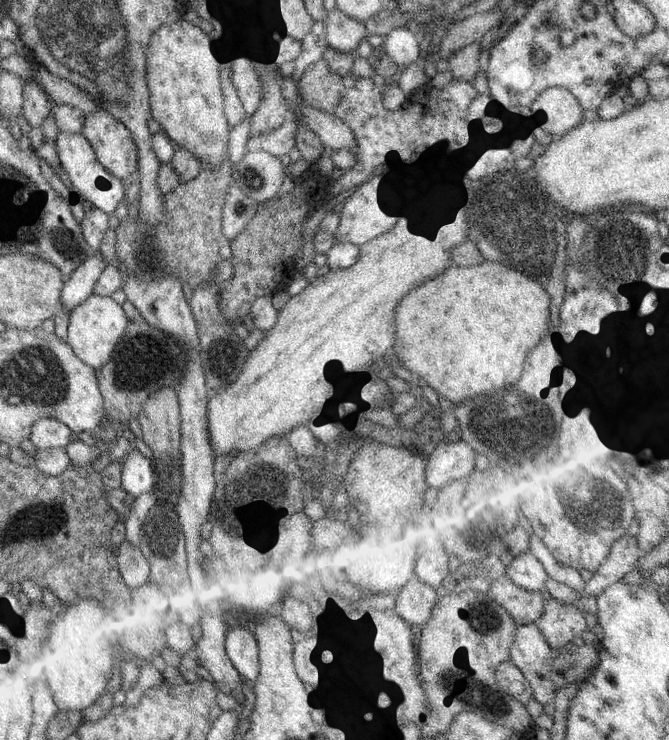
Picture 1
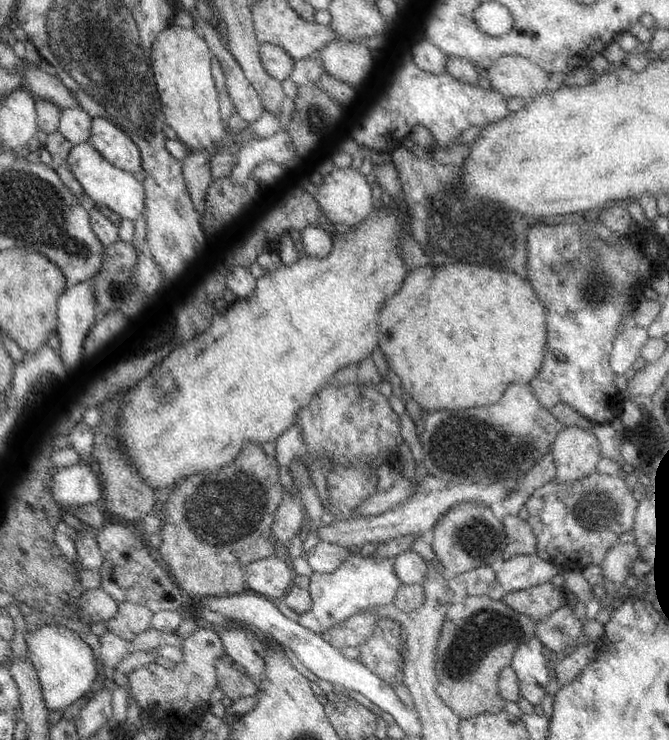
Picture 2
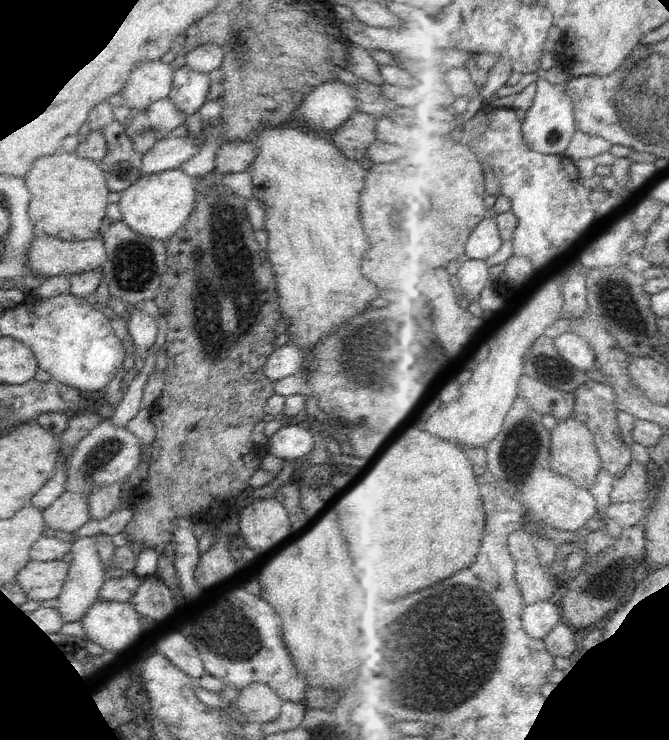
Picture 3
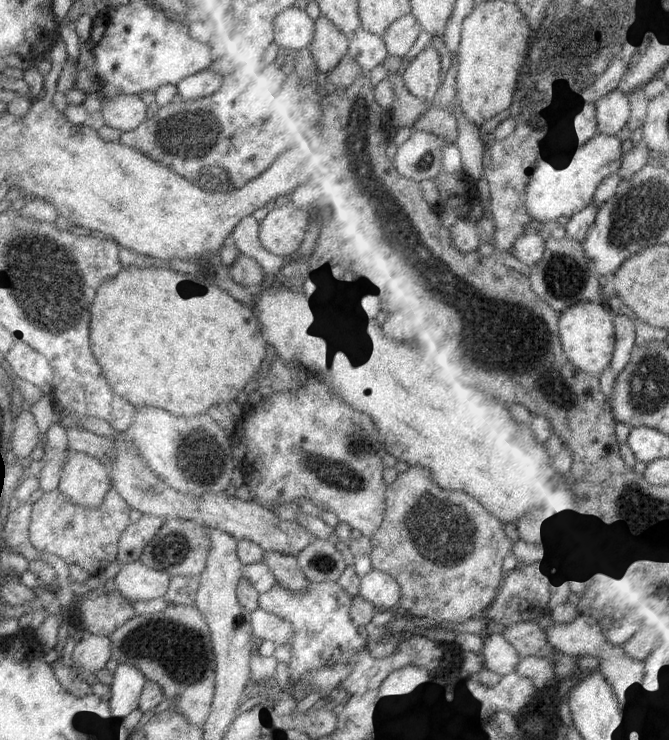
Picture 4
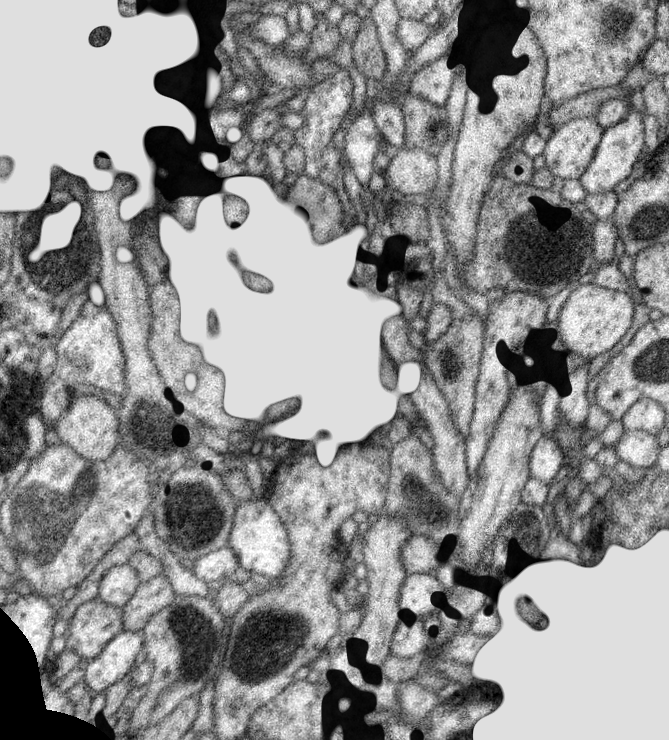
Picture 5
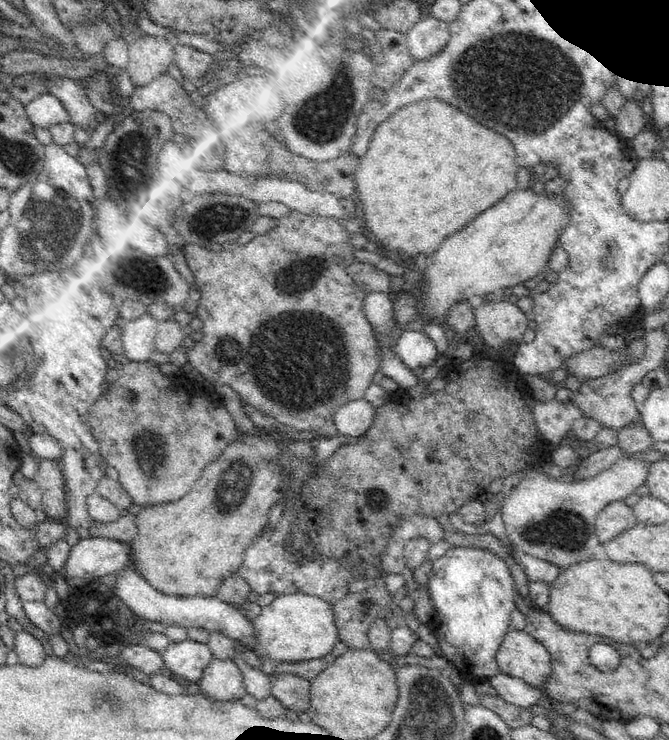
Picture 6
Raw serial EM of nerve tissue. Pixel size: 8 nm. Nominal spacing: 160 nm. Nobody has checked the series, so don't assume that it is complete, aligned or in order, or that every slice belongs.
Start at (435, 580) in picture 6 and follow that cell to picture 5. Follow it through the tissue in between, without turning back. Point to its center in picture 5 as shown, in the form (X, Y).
(622, 145)

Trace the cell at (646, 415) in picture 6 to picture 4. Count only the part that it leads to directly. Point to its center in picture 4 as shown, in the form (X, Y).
(292, 28)

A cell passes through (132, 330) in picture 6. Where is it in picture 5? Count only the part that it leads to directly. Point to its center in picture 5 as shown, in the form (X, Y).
(421, 594)

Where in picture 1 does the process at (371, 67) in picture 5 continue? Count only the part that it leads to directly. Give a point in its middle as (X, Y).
(322, 89)

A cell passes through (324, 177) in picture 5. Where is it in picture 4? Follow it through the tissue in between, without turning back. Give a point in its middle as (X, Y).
(240, 127)

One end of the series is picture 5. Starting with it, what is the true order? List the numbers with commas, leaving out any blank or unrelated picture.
5, 1, 2, 4, 3, 6

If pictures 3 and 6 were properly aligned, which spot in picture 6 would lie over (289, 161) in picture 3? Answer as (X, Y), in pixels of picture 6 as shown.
(193, 550)

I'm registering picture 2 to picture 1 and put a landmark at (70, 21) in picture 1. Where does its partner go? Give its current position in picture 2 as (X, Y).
(79, 24)

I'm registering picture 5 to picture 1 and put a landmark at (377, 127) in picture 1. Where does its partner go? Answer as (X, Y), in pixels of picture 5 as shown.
(308, 118)

